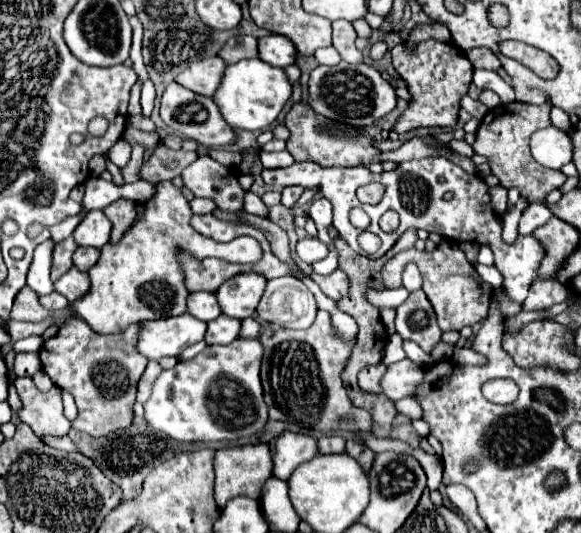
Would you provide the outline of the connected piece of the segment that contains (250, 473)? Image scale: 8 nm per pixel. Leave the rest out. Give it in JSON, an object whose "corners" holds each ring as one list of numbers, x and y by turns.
{"corners":[[249,444,239,448,223,448,215,454,215,500,217,506,223,508,235,496,259,498,261,488,267,478,271,478,273,460,267,444]]}

